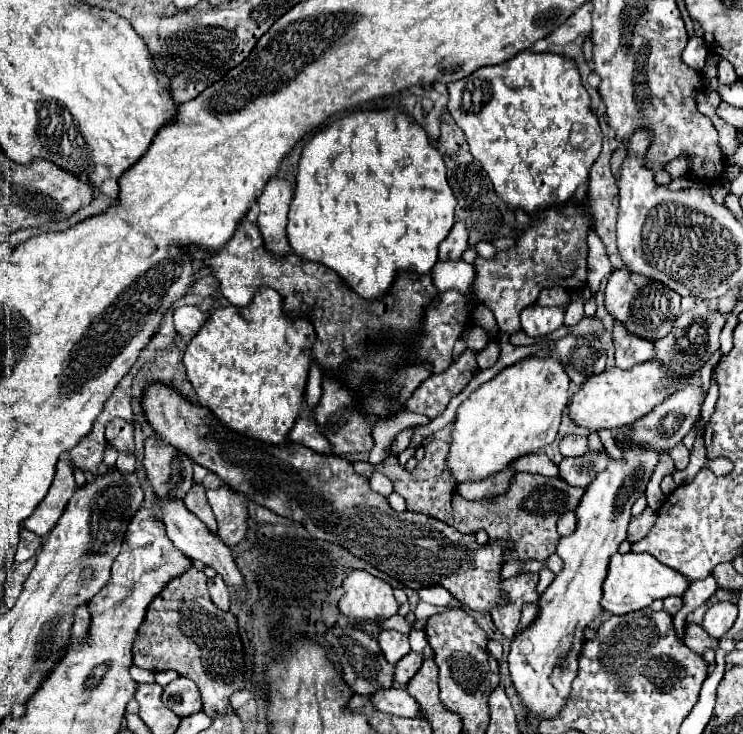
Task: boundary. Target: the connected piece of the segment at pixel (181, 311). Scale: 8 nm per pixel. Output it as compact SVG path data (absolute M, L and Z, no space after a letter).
M181 306L181 308L173 310L175 330L177 330L177 334L187 336L187 338L193 338L199 332L199 328L205 324L205 320L207 320L207 316L203 312L199 312L197 306Z

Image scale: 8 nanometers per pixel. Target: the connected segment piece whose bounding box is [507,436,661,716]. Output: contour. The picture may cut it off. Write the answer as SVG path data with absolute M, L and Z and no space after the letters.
M627 436L621 440L621 444L617 442L617 446L621 448L623 458L609 460L609 466L603 472L599 472L593 478L593 482L585 488L585 494L575 510L577 512L577 530L571 536L561 538L557 544L557 554L563 558L565 566L555 576L555 580L545 590L545 594L539 598L537 620L527 630L523 630L517 638L513 638L513 642L511 642L511 652L507 656L507 662L509 662L509 672L513 678L513 684L521 694L525 710L533 710L537 716L555 716L561 710L561 706L565 706L565 702L567 702L571 682L577 676L577 654L585 640L583 630L597 614L603 614L599 602L601 602L601 586L605 582L607 568L609 568L609 558L617 552L617 546L625 540L627 524L631 520L631 506L645 492L645 486L647 486L657 462L659 462L659 456L661 456L661 450L657 450L653 446L641 446L633 440L629 440Z

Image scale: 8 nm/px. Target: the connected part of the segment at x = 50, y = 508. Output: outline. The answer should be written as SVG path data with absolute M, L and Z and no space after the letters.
M57 462L57 472L55 472L55 480L51 482L51 488L47 492L47 496L43 498L43 502L35 508L35 512L23 522L23 528L45 536L51 532L51 528L55 526L55 522L59 520L59 516L63 514L69 498L73 496L77 484L73 478L73 470L67 462Z

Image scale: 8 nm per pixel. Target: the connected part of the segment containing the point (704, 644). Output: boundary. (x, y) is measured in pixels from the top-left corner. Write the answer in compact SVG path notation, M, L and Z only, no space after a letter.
M687 622L685 626L685 644L697 654L703 654L707 648L717 648L717 640L709 638L705 630L701 630L701 626L691 622Z

